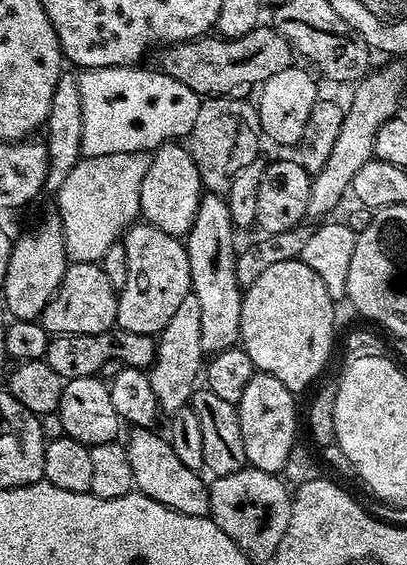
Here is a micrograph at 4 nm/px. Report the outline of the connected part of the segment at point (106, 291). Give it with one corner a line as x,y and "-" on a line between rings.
72,262
56,294
45,306
42,325
49,335
101,334
116,326
118,291
106,280
103,265
95,262

